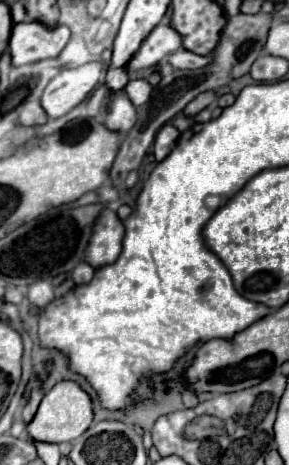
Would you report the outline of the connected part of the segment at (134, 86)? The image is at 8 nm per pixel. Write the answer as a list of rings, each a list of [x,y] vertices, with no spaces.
[[[140,78],[140,80],[130,80],[124,90],[126,90],[126,94],[130,96],[132,104],[134,104],[134,106],[140,106],[140,104],[144,104],[144,102],[150,98],[152,86],[148,84],[148,80]]]

